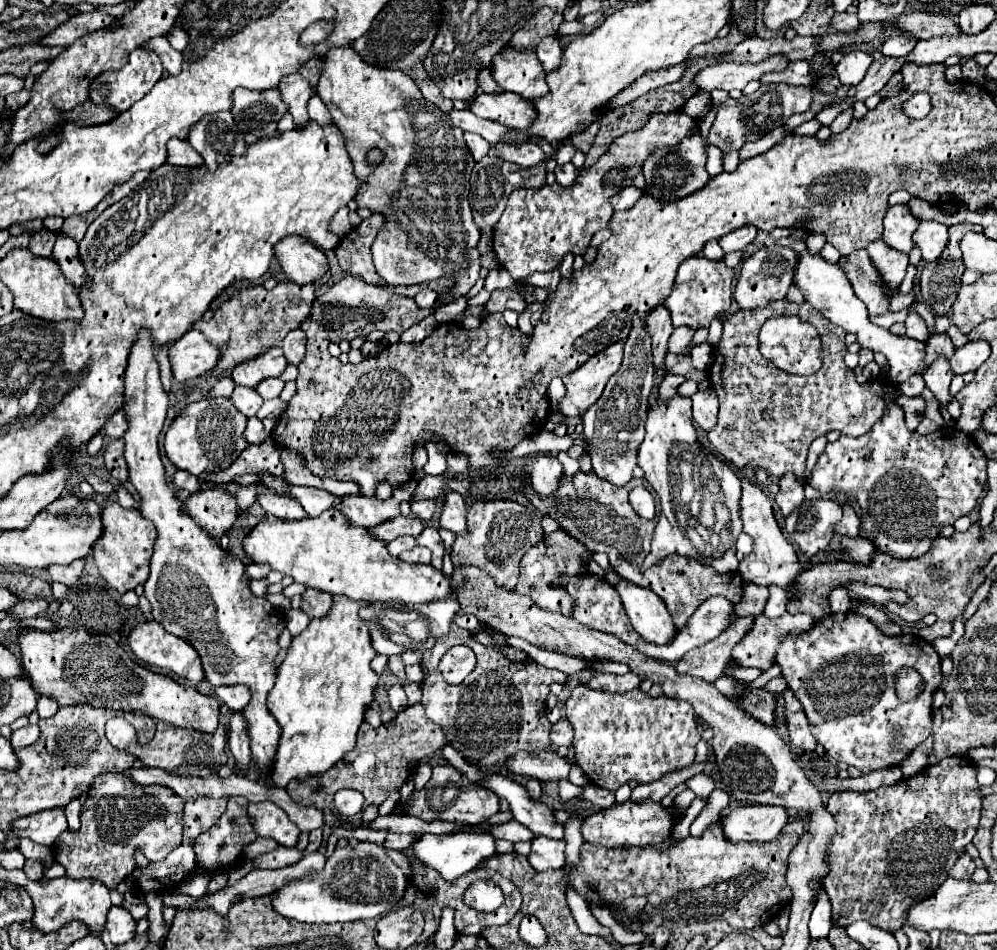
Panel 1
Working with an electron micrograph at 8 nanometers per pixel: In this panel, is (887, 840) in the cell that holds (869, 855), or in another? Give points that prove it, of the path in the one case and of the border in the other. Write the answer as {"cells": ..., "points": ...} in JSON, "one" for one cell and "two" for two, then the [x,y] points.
{"cells":"one","points":[[879,850]]}

